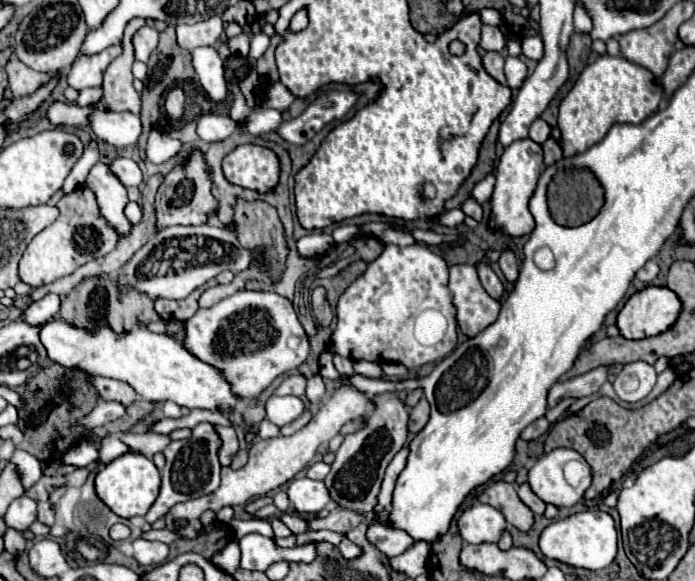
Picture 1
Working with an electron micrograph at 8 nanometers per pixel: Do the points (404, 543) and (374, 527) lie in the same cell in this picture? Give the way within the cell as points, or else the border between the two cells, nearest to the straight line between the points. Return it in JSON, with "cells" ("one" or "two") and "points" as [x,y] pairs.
{"cells":"one","points":[[389,533]]}

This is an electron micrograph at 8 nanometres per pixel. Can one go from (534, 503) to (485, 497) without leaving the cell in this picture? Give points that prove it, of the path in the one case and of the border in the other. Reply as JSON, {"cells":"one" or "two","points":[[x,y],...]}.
{"cells":"two","points":[[514,484],[519,499],[536,515]]}

